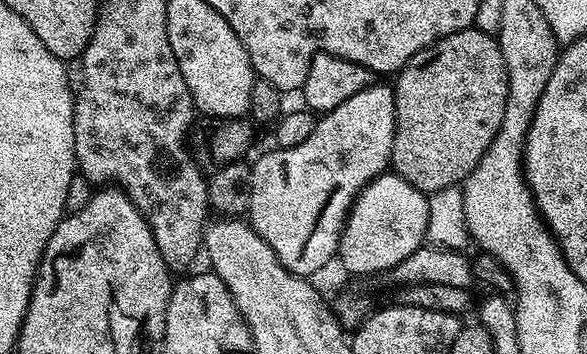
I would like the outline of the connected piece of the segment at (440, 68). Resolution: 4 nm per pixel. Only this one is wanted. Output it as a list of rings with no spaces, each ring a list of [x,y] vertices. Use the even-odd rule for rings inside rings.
[[[475,27],[461,29],[452,35],[441,37],[439,41],[434,41],[428,47],[416,51],[416,55],[412,55],[412,59],[408,59],[406,66],[399,69],[393,78],[392,88],[394,90],[394,142],[392,143],[390,165],[393,172],[403,177],[408,183],[412,183],[412,187],[416,187],[427,195],[449,185],[458,185],[465,181],[467,175],[476,167],[476,163],[480,163],[484,151],[488,149],[496,131],[500,129],[500,119],[504,117],[504,107],[508,99],[508,71],[504,67],[504,55],[500,51],[497,40],[491,34]]]

